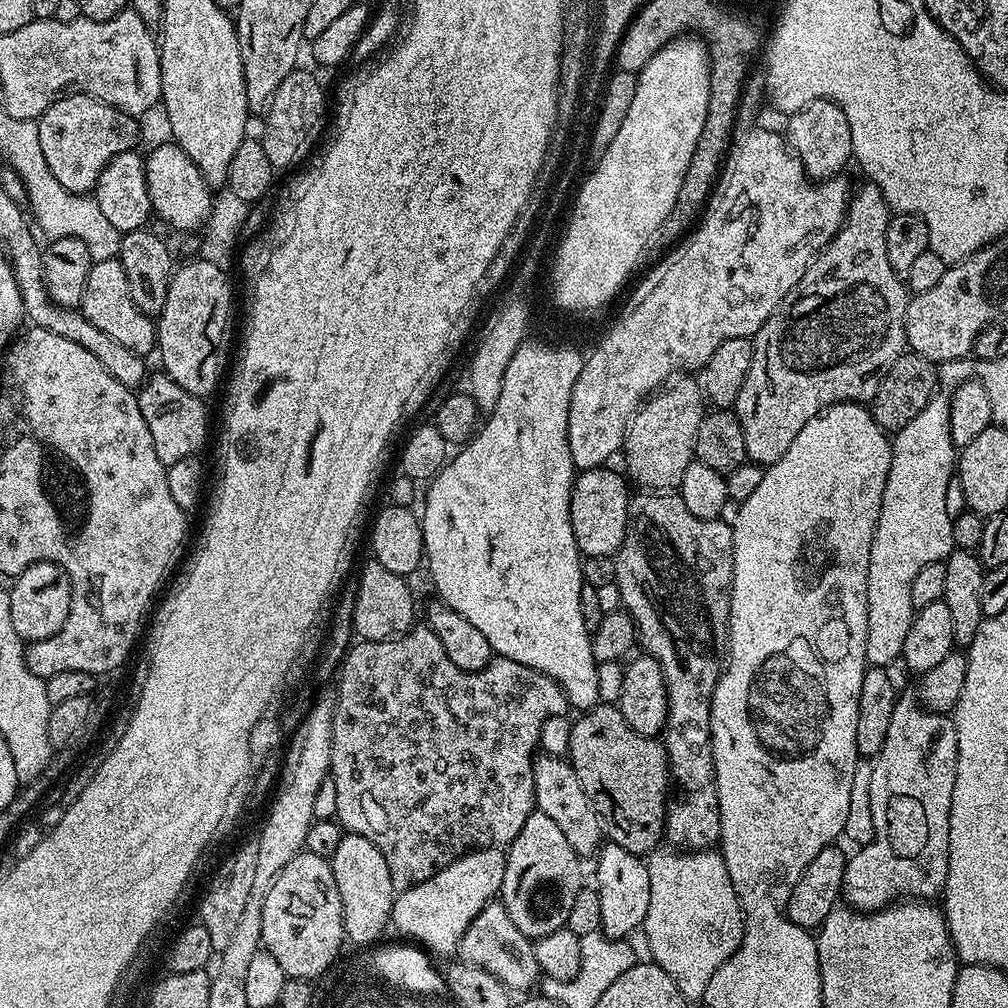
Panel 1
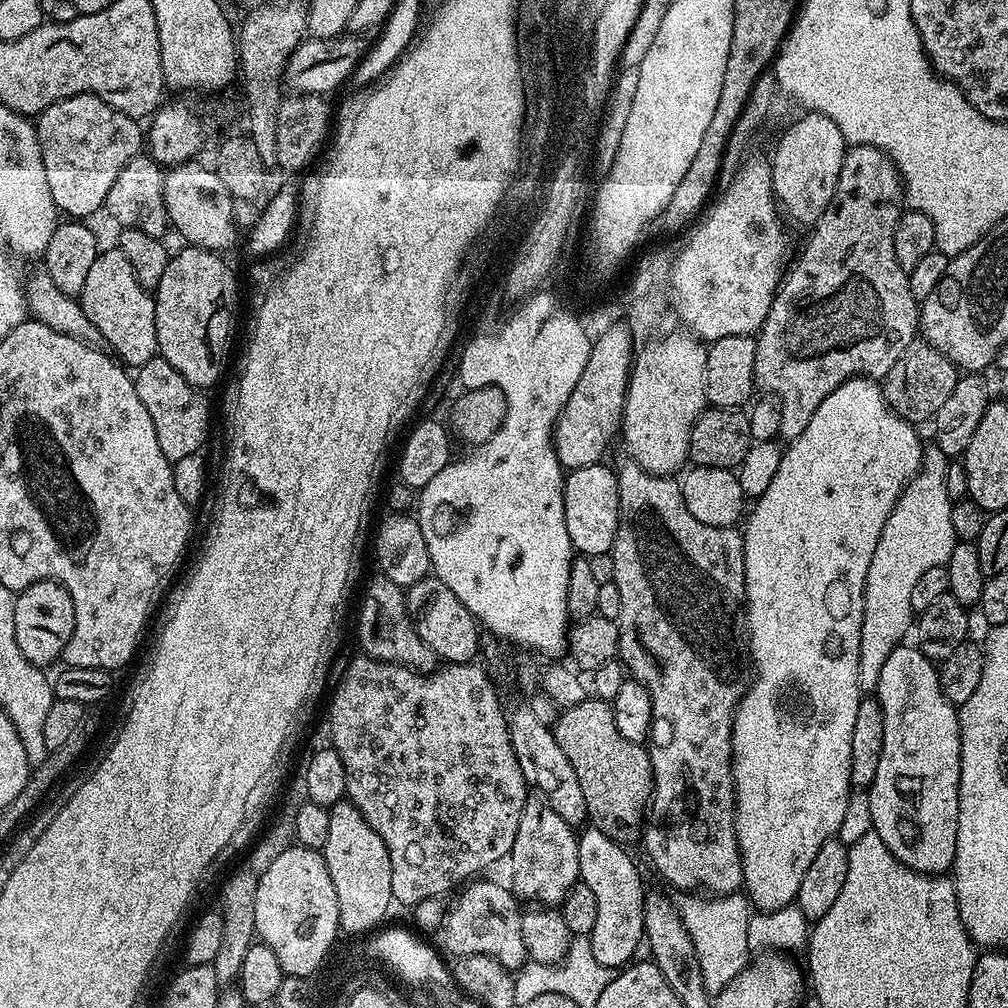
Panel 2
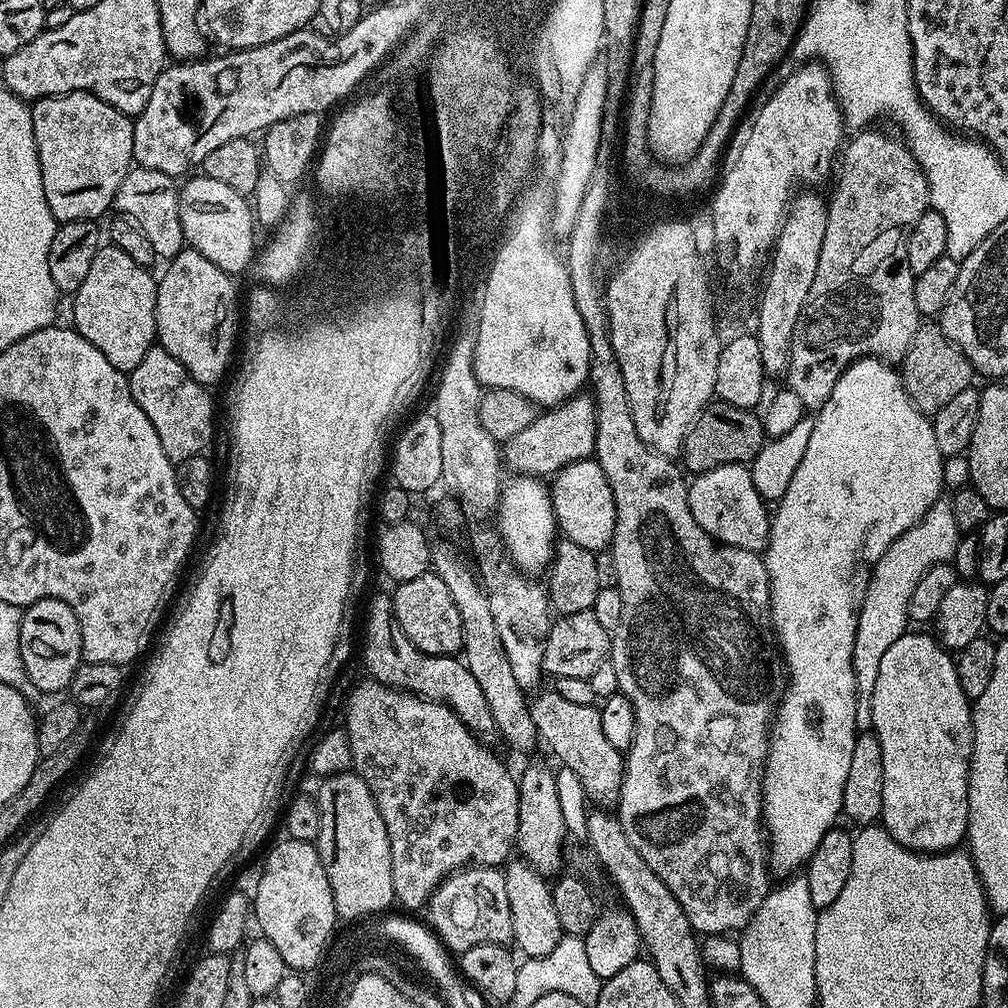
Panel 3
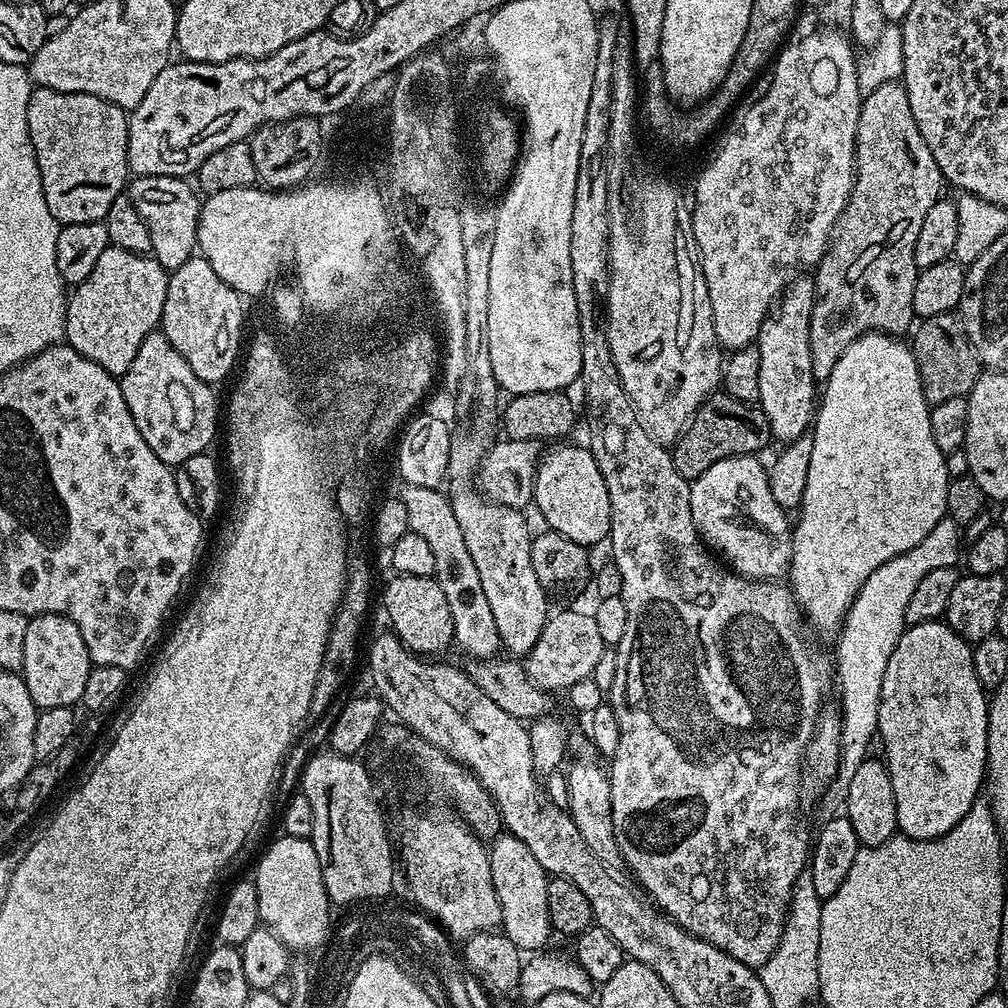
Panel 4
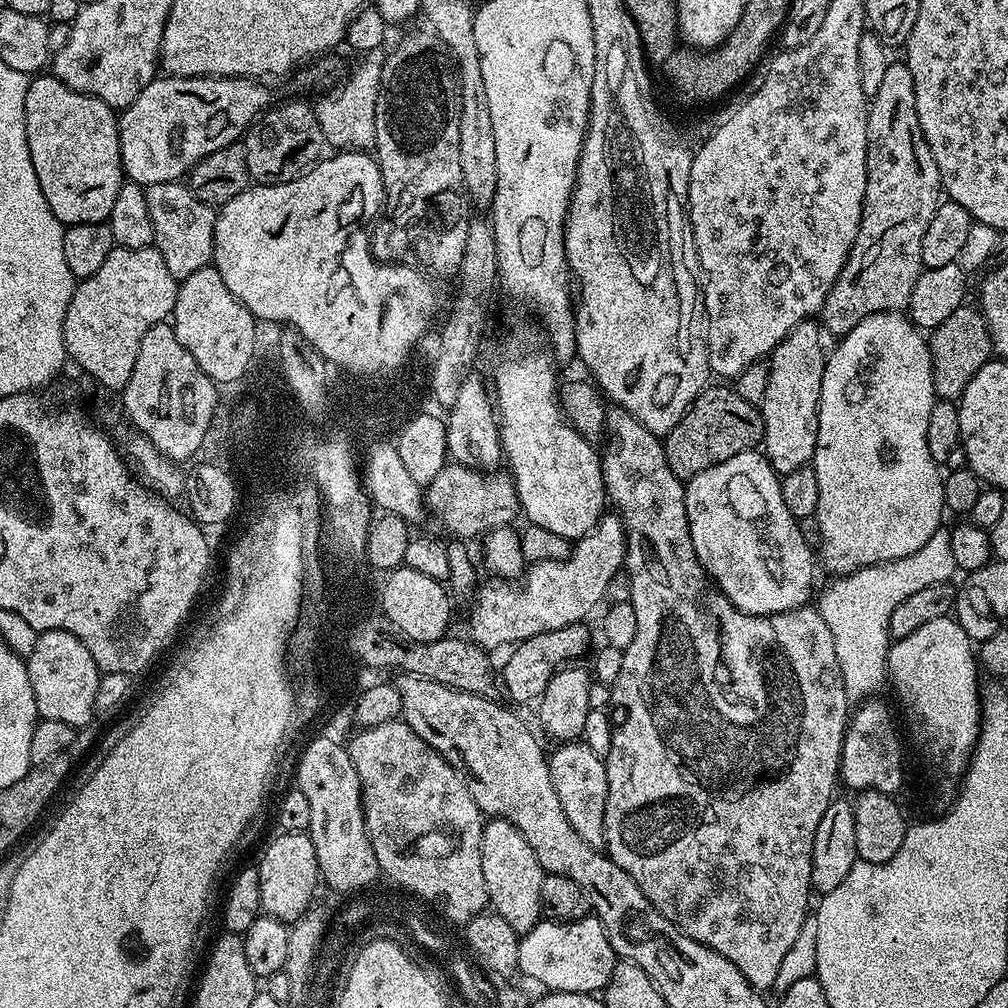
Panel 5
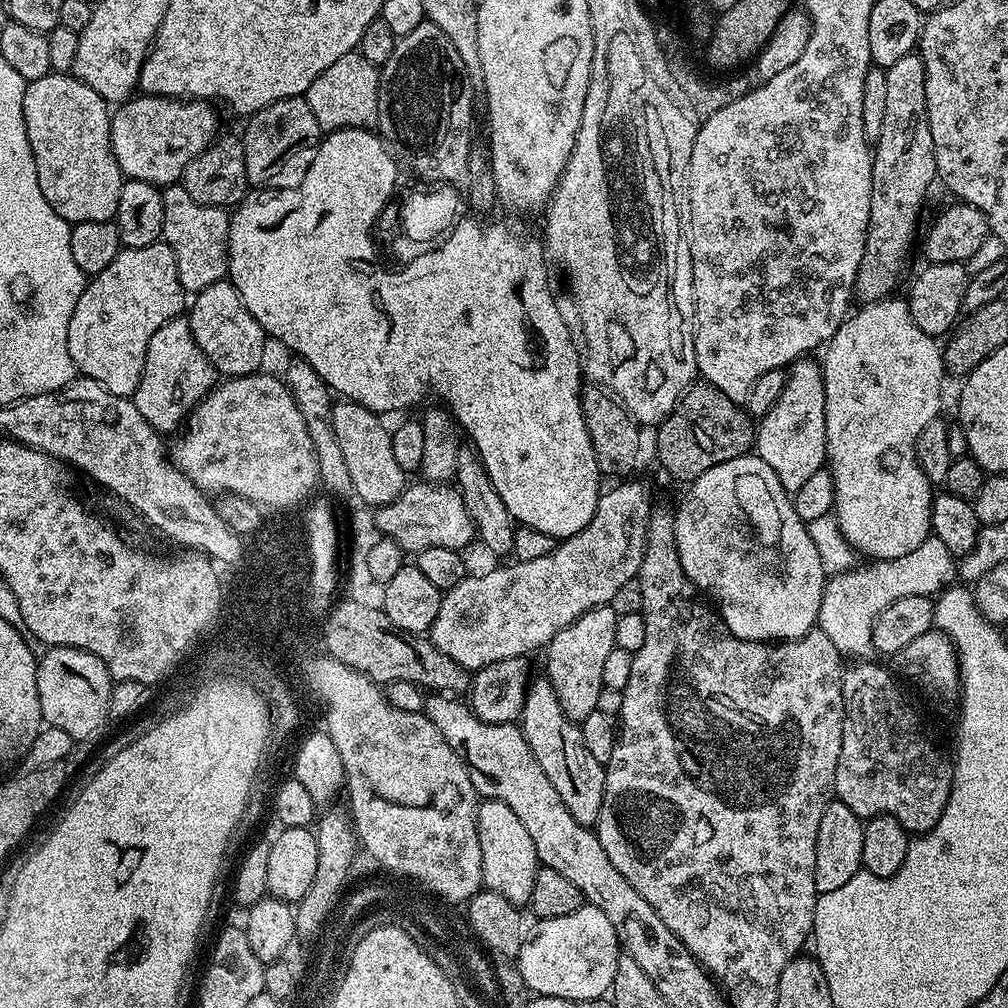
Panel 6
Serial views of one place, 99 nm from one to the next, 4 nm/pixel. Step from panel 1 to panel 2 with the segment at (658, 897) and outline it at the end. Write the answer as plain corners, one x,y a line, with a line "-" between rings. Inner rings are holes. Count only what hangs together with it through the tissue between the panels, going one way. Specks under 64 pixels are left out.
684,894
679,897
680,917
698,950
702,982
709,994
720,992
750,963
747,924
750,901
744,894

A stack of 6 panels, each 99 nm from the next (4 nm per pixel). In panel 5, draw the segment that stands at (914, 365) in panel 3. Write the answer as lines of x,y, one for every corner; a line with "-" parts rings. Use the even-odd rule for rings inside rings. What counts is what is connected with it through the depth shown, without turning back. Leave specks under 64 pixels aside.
962,306
942,322
942,326
931,329
927,337
932,373
934,374
934,390
941,400
959,401
966,386
970,386
970,378
982,370
982,366
993,359
992,339
984,321
984,315
975,307

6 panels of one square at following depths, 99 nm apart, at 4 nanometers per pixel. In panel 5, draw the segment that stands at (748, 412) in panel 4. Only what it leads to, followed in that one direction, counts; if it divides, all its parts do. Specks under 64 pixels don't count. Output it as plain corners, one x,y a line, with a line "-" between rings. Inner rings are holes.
709,386
701,392
688,412
663,437
666,462
679,480
689,481
694,474
734,458
734,454
751,452
761,447
764,438
764,419
757,405
746,402
736,393
735,387
715,388

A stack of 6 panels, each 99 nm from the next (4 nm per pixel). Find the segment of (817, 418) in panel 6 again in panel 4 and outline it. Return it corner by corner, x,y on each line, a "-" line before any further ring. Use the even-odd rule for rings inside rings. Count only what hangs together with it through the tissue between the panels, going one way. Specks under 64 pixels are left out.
801,274
788,283
784,295
773,307
769,317
764,321
762,330
756,336
754,347
758,350
758,358
762,363
758,369
758,406
766,414
770,422
773,441
787,445
809,431
818,407
818,382
814,378
814,366
810,354
810,314
816,301
816,281
811,275

